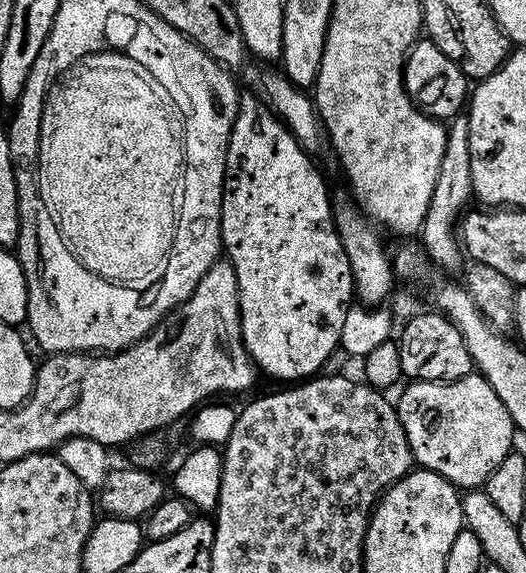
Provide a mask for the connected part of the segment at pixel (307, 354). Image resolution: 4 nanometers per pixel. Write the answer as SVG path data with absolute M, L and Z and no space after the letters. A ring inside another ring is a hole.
M243 95L238 101L236 122L232 126L230 141L226 147L226 169L224 170L224 186L222 187L222 248L229 262L234 265L235 278L238 283L240 326L242 327L242 345L254 362L255 369L274 380L282 382L301 382L323 371L322 363L333 354L341 342L341 330L344 328L345 316L354 292L354 275L350 272L350 263L346 252L342 249L342 239L336 231L336 220L330 216L330 196L326 193L326 184L313 164L311 153L287 130L285 124L266 107L257 95Z

